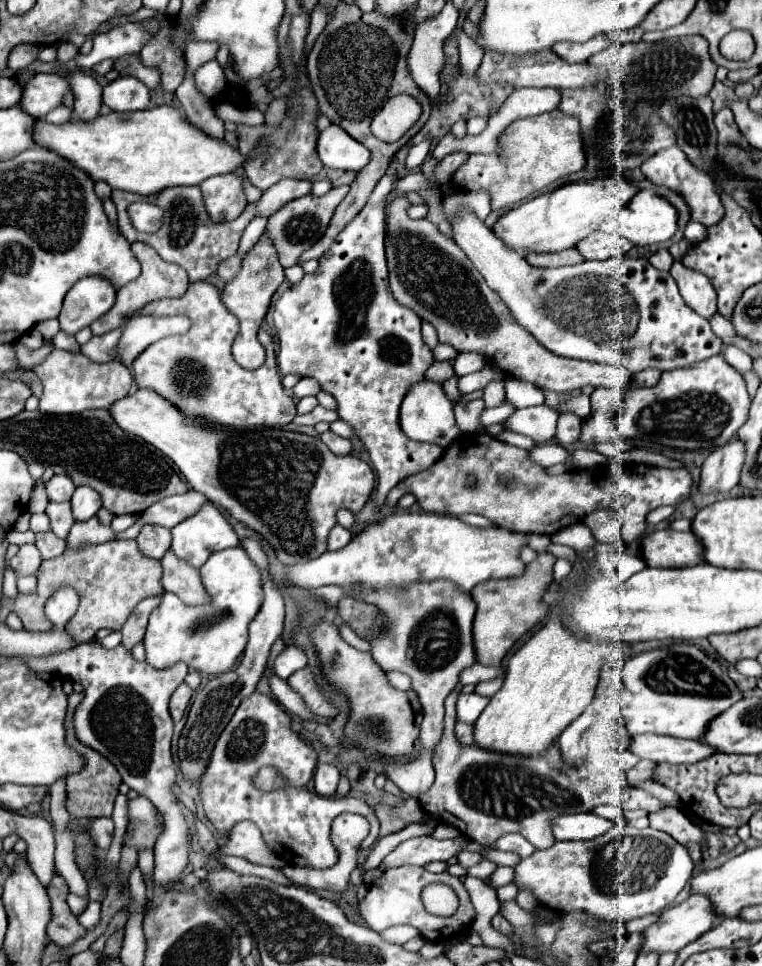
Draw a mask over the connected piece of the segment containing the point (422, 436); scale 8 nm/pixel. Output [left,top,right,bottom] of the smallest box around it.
[401,378,461,448]

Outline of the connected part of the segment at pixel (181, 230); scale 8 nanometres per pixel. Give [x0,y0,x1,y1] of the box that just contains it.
[111,178,311,282]

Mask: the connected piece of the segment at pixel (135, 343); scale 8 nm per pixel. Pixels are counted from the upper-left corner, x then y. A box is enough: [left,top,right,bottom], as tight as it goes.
[115,316,191,366]

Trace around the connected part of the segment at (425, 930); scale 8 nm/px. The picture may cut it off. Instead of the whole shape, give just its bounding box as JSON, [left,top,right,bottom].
[359,866,475,942]

